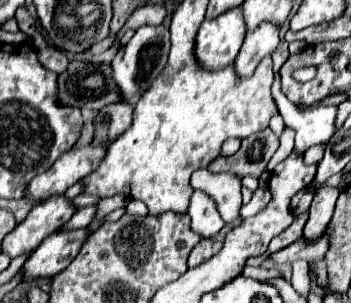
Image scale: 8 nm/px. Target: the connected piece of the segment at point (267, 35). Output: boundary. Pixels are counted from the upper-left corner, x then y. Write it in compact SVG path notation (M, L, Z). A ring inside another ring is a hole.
M260 24L260 28L256 28L256 32L246 34L240 54L234 60L234 68L240 76L252 76L258 62L276 50L276 46L280 42L278 30L280 30L280 26L276 26L276 24Z

